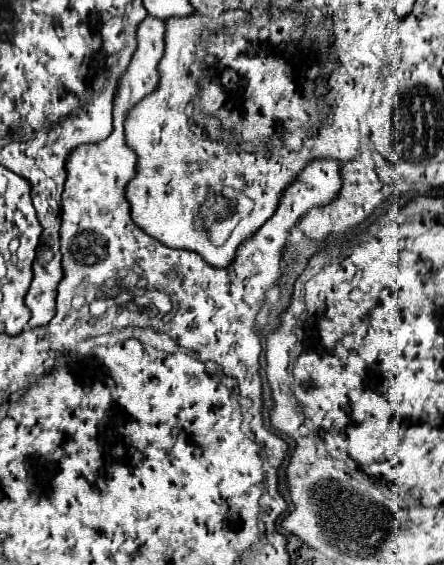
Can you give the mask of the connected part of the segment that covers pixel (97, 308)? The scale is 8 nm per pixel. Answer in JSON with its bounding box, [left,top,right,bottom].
[88,299,110,319]

